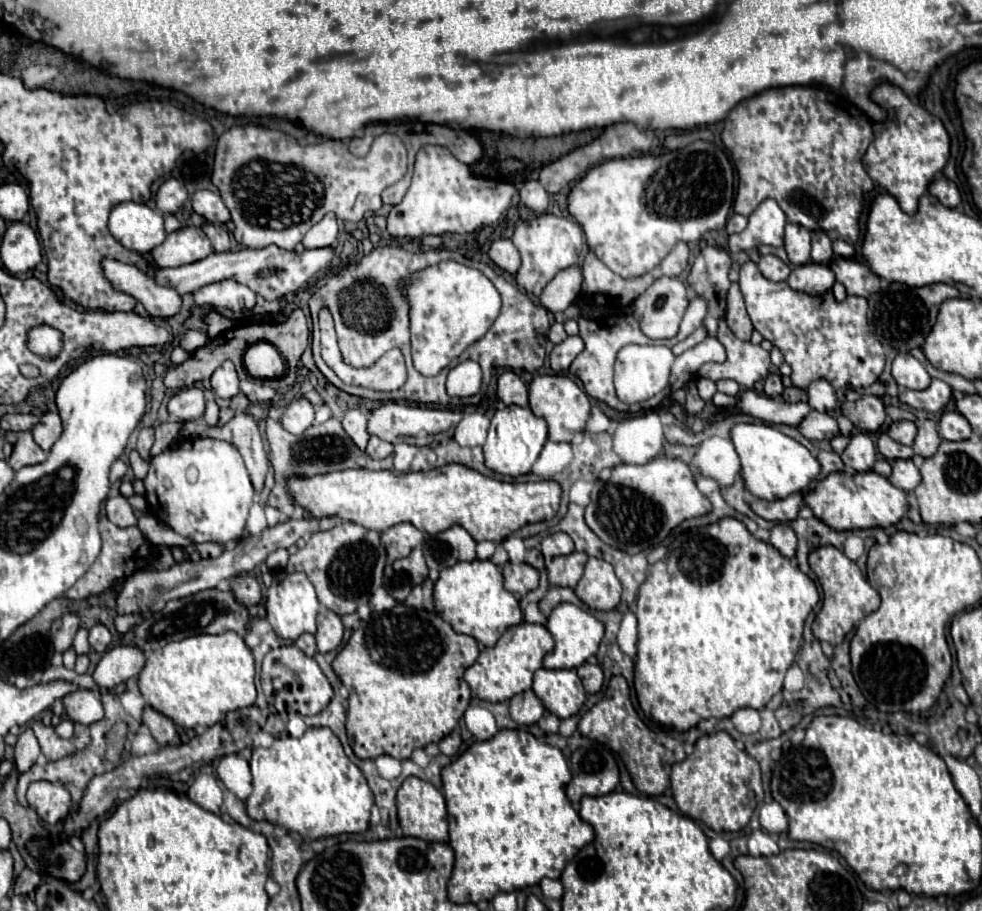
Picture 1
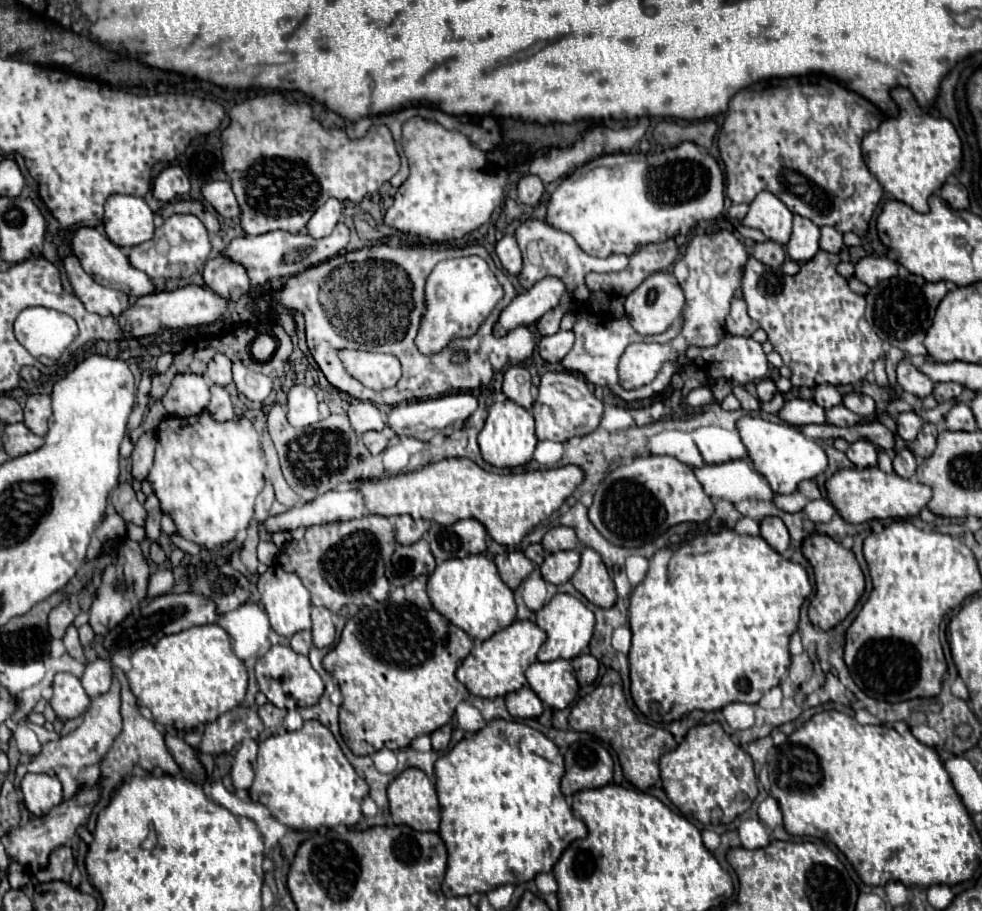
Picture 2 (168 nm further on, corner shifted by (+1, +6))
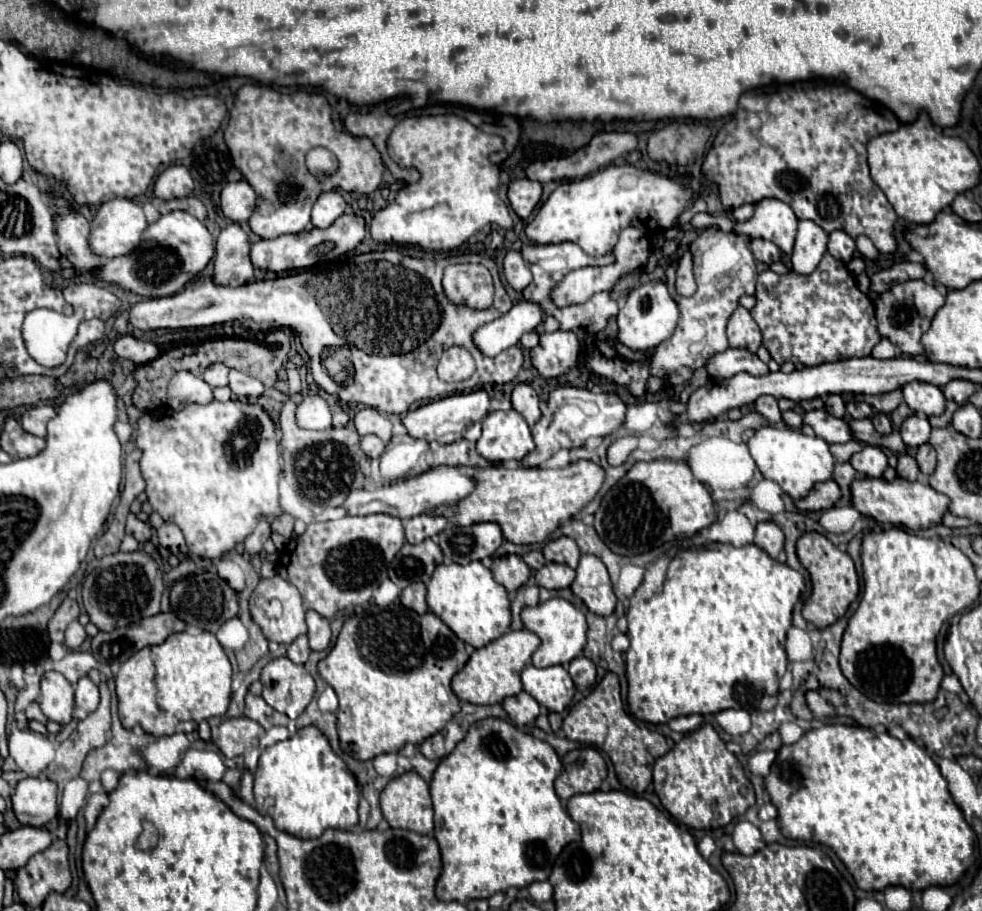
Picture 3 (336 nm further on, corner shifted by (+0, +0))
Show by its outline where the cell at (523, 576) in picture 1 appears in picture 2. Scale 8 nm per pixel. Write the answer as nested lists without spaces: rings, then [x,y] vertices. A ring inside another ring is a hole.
[[[512,549],[512,551],[506,551],[502,555],[496,555],[494,563],[498,567],[498,573],[500,573],[502,581],[510,589],[516,589],[534,569],[530,559],[526,559],[526,555],[522,551],[518,551],[518,549]]]

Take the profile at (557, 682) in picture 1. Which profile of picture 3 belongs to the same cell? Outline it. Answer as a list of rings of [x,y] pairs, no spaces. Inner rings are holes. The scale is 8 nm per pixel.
[[[527,665],[521,673],[521,681],[523,689],[531,693],[535,701],[539,701],[539,705],[555,713],[563,713],[575,695],[575,685],[563,665],[553,665],[545,669]]]

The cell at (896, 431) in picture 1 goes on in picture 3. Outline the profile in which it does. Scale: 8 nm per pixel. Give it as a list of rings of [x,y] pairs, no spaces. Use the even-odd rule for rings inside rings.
[[[911,415],[903,421],[901,429],[899,429],[901,437],[903,437],[903,443],[907,447],[919,447],[923,443],[929,441],[929,433],[931,433],[931,425],[927,421],[925,415]]]

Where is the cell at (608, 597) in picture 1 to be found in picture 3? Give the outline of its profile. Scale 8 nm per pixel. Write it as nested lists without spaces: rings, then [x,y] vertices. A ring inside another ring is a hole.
[[[581,555],[577,565],[577,577],[571,583],[571,591],[583,599],[583,603],[593,611],[595,615],[607,617],[615,611],[617,597],[613,593],[613,585],[609,581],[607,569],[599,557]]]

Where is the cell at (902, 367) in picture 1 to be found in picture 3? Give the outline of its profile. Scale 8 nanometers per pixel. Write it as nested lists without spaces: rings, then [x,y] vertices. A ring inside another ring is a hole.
[[[911,381],[911,383],[903,385],[903,397],[905,397],[905,403],[913,411],[919,411],[925,415],[941,415],[945,411],[943,391],[935,385]]]

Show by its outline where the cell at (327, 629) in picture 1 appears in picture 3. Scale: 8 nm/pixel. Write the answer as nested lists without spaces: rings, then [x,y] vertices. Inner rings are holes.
[[[307,611],[307,627],[309,627],[309,647],[313,651],[323,651],[331,643],[331,627],[329,619],[321,617],[315,611]]]

